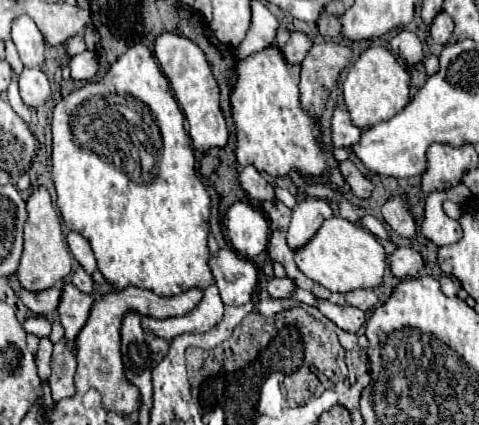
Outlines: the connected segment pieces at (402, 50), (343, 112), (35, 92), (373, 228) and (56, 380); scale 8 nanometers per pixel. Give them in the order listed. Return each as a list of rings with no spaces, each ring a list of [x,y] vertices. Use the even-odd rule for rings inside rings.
[[[406,28],[398,30],[398,32],[392,36],[390,46],[392,46],[392,50],[394,50],[408,66],[416,66],[416,64],[424,58],[424,54],[422,54],[422,42],[420,42],[420,38],[418,38],[412,30],[406,30]]]
[[[337,105],[332,116],[332,144],[338,148],[350,148],[360,142],[362,130],[352,124],[350,114],[343,105]]]
[[[24,68],[24,72],[20,74],[20,80],[18,80],[18,86],[20,86],[20,96],[26,106],[38,108],[52,98],[50,82],[48,82],[46,74],[38,68]]]
[[[364,216],[362,218],[362,224],[376,236],[376,238],[382,238],[382,240],[390,240],[390,234],[386,232],[384,224],[380,220],[376,220],[374,216]]]
[[[62,338],[60,342],[54,344],[54,354],[52,354],[50,388],[52,388],[52,398],[56,402],[72,398],[76,394],[74,372],[76,372],[76,346],[70,344],[66,338]]]

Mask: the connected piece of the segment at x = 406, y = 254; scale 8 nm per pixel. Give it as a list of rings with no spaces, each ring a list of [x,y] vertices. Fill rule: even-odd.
[[[412,246],[398,248],[390,258],[390,270],[398,278],[412,278],[424,268],[424,254]]]

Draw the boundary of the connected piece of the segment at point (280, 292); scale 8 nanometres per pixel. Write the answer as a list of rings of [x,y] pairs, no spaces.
[[[288,276],[272,278],[268,282],[268,294],[272,298],[290,298],[294,290],[296,290],[296,282],[292,278],[288,278]]]

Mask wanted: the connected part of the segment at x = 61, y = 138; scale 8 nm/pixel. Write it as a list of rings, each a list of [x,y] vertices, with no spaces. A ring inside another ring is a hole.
[[[144,44],[130,46],[126,50],[126,54],[122,54],[110,66],[110,70],[106,72],[106,76],[100,82],[90,82],[78,90],[74,90],[68,98],[58,102],[54,108],[54,116],[52,116],[52,138],[54,138],[52,180],[56,186],[56,194],[58,194],[56,204],[60,208],[60,216],[62,216],[64,224],[68,226],[68,230],[82,234],[90,242],[94,256],[96,256],[96,262],[98,262],[98,270],[104,274],[106,282],[118,290],[124,290],[128,286],[136,286],[136,288],[152,290],[158,296],[176,296],[176,294],[186,292],[192,286],[208,288],[214,284],[214,276],[212,276],[210,266],[208,266],[208,258],[210,258],[210,254],[208,254],[210,196],[208,196],[206,186],[196,176],[196,170],[194,170],[196,160],[194,160],[192,142],[190,142],[190,136],[184,130],[182,122],[184,122],[184,116],[182,116],[182,110],[178,108],[178,102],[170,94],[168,80],[160,72],[154,54]]]

